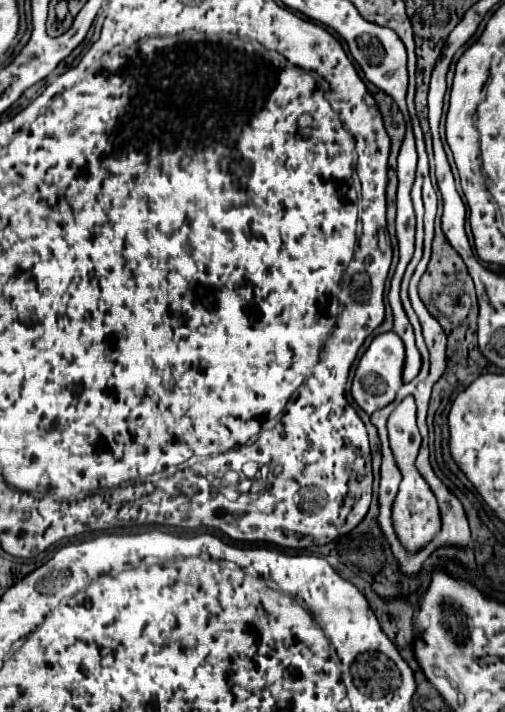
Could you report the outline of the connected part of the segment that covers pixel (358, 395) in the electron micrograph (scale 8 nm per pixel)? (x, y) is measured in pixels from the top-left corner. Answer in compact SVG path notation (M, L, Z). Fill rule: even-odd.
M389 331L389 333L377 335L371 341L369 349L363 353L357 365L353 385L351 385L351 395L363 411L373 415L375 411L387 407L395 399L395 395L399 393L399 387L403 387L403 363L405 363L405 347L399 335Z

